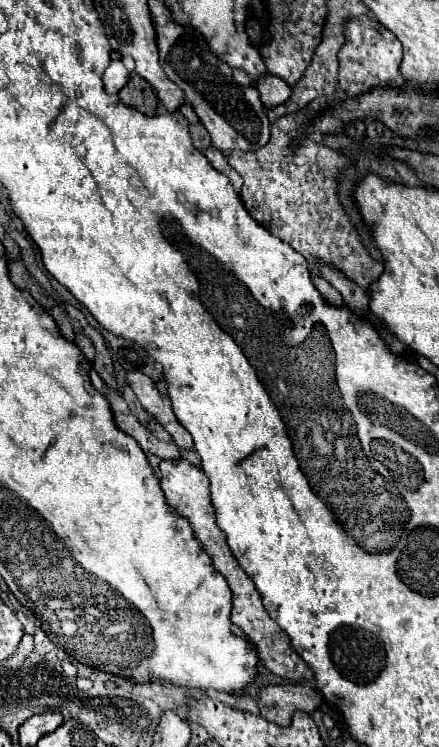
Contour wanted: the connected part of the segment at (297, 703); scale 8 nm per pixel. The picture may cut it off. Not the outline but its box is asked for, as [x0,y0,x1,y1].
[259,684,323,726]

